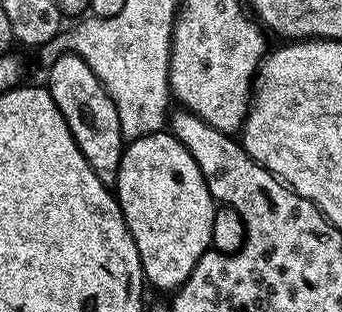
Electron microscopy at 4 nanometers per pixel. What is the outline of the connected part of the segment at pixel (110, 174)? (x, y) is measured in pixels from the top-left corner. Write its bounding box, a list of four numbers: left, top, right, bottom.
[48,51,124,186]

